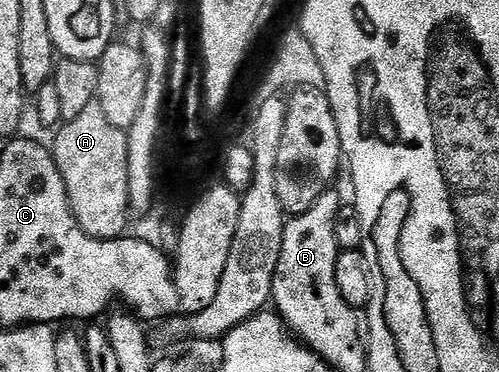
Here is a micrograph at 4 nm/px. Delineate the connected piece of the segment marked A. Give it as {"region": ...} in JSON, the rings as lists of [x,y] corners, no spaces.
{"region":[[[96,100],[82,112],[55,130],[56,138],[50,141],[52,157],[58,163],[62,183],[66,183],[66,195],[74,219],[86,231],[86,235],[99,241],[112,241],[125,236],[130,218],[128,207],[128,134],[114,127],[106,119]]]}

